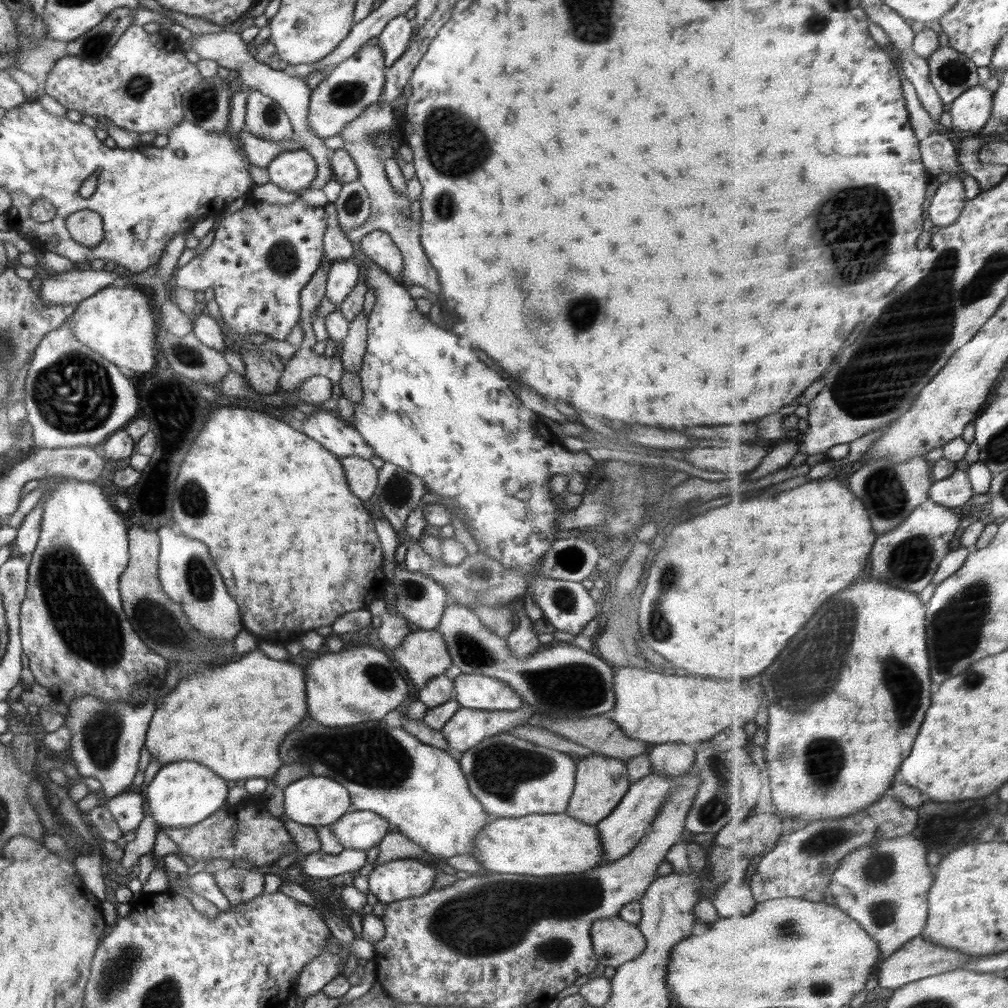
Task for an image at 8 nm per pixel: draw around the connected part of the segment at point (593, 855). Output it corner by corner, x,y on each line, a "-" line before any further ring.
566,813
532,814
518,818
493,818
476,835
473,854
486,870
500,874
560,876
588,872
603,862
603,844
595,825
577,821

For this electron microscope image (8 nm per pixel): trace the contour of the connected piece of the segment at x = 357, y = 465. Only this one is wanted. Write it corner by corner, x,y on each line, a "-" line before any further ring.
341,457
346,480
350,490
367,502
375,494
379,470
369,460
360,457

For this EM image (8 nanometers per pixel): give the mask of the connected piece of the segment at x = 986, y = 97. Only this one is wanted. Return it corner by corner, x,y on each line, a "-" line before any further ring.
978,85
955,100
951,114
954,129
960,136
980,134
992,121
995,114
995,95
996,92

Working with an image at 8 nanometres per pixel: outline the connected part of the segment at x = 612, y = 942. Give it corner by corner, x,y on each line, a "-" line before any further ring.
618,915
595,920
591,926
591,941
598,962
605,967
616,968
624,962
633,961
646,948
646,939
637,925
626,922

